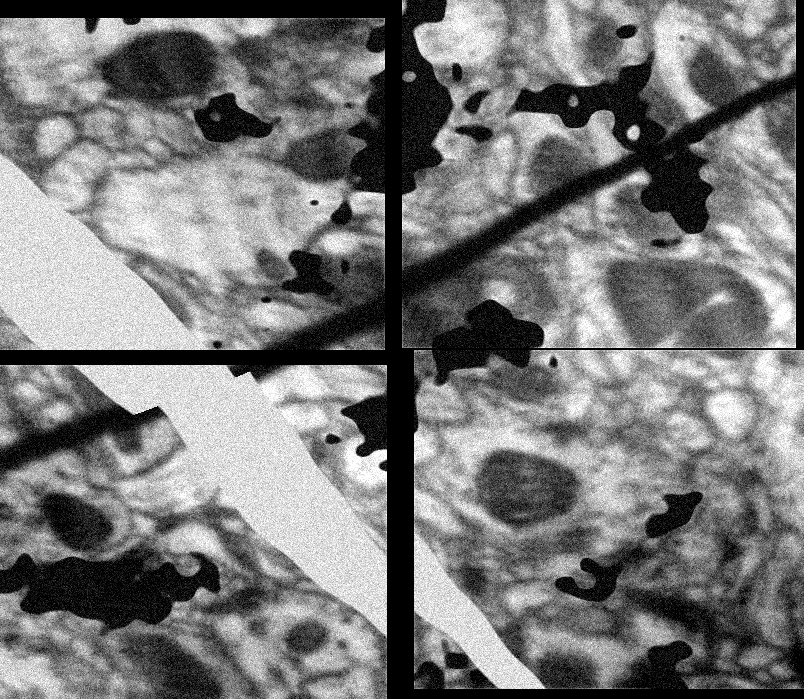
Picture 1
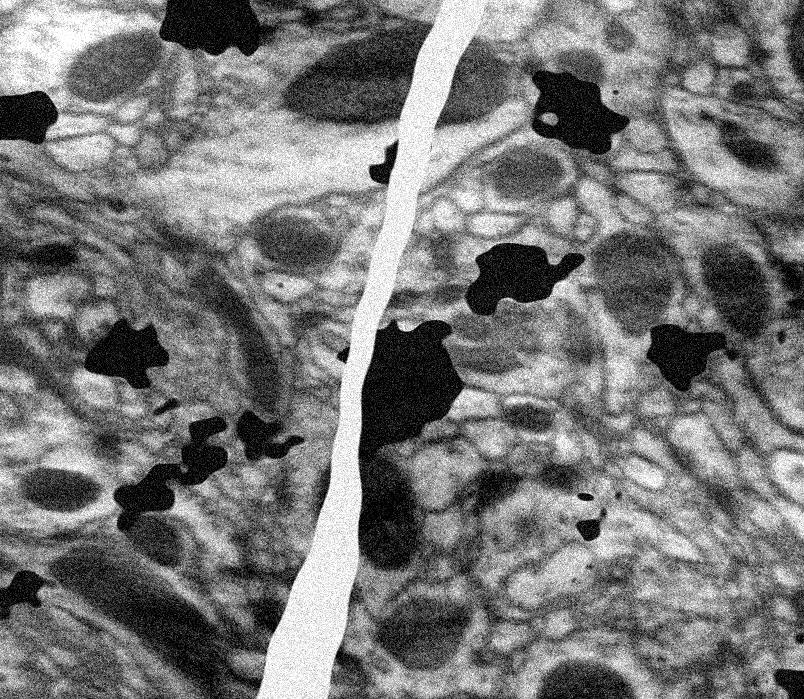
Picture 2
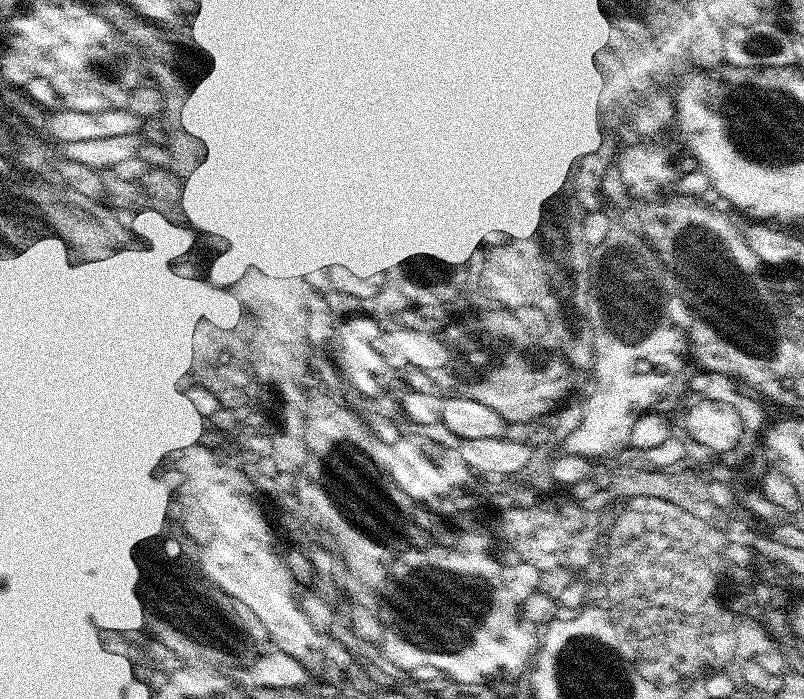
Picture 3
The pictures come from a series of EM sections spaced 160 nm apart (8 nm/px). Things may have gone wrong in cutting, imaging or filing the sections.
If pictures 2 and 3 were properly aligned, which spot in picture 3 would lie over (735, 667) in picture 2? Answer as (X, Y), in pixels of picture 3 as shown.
(712, 646)

